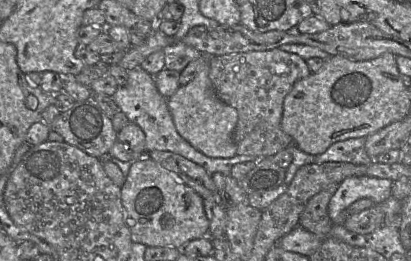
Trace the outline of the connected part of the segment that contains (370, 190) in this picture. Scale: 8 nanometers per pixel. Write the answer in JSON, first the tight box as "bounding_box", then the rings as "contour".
{"bounding_box":[328,177,393,225],"contour":[[[348,177],[337,185],[328,204],[328,215],[335,225],[344,225],[347,208],[361,198],[381,204],[391,196],[393,181],[376,177]]]}

